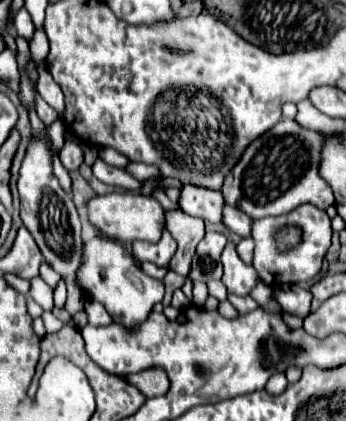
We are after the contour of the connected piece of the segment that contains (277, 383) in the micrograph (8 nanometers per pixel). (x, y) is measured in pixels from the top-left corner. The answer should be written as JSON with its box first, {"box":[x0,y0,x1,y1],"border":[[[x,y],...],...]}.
{"box":[265,372,288,396],"border":[[[277,372],[268,380],[265,389],[270,395],[277,396],[284,392],[287,385],[288,381],[285,374]]]}

